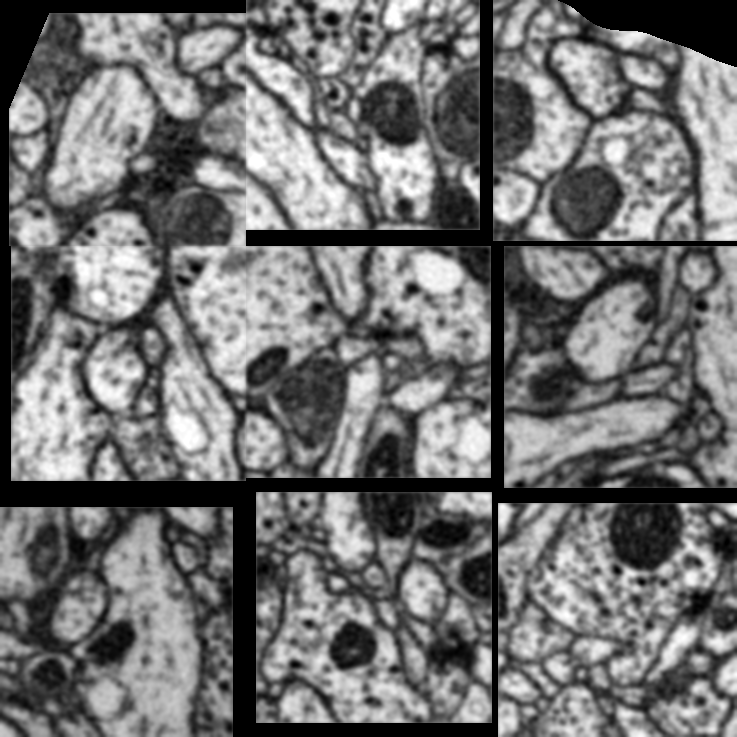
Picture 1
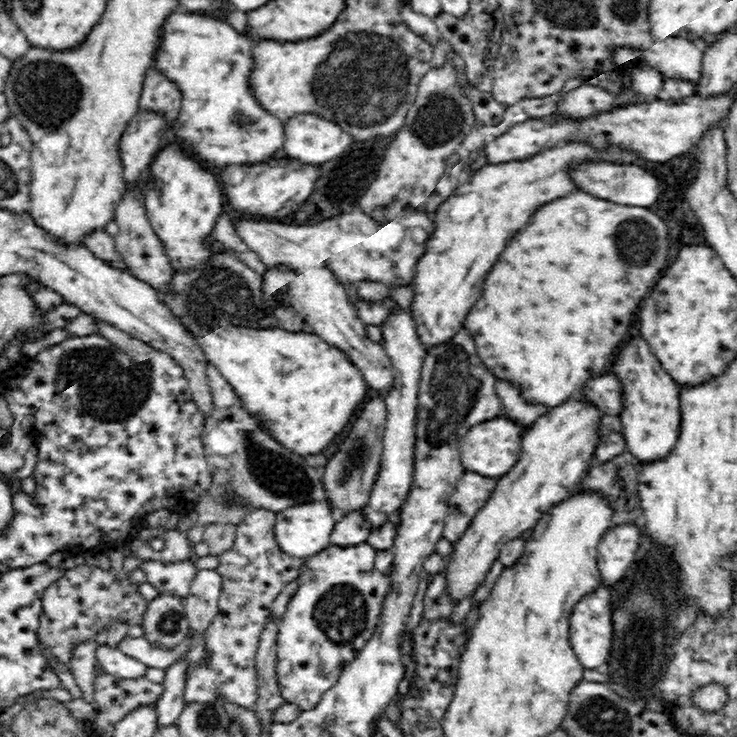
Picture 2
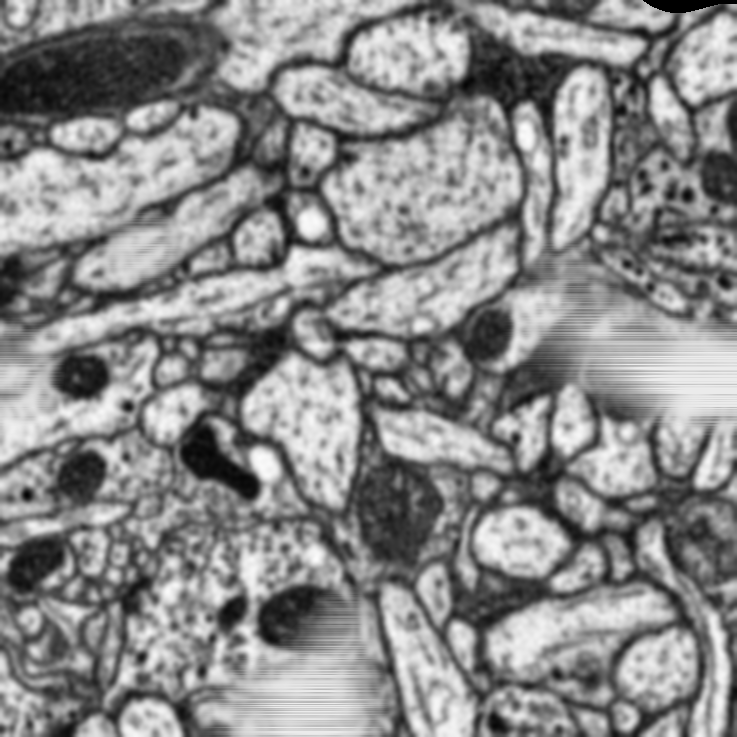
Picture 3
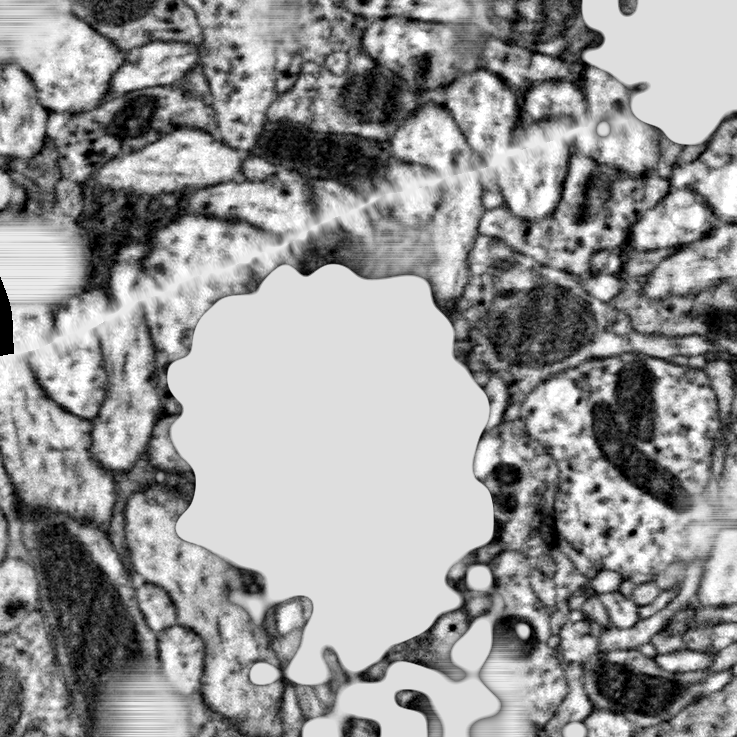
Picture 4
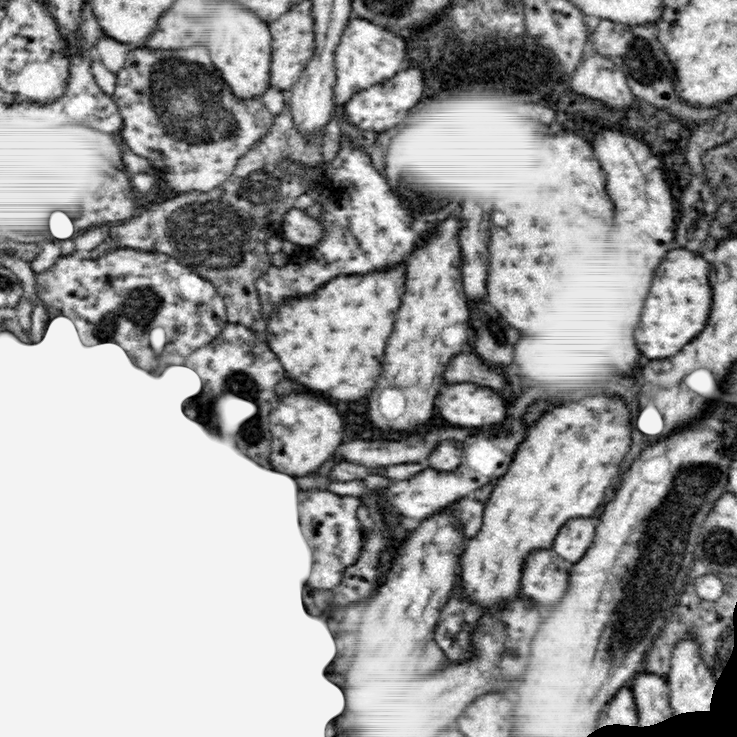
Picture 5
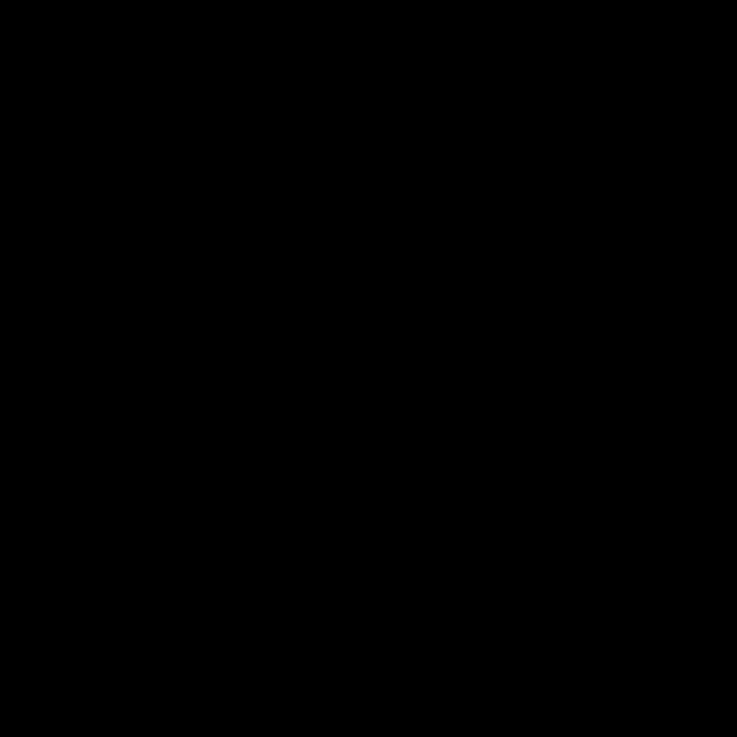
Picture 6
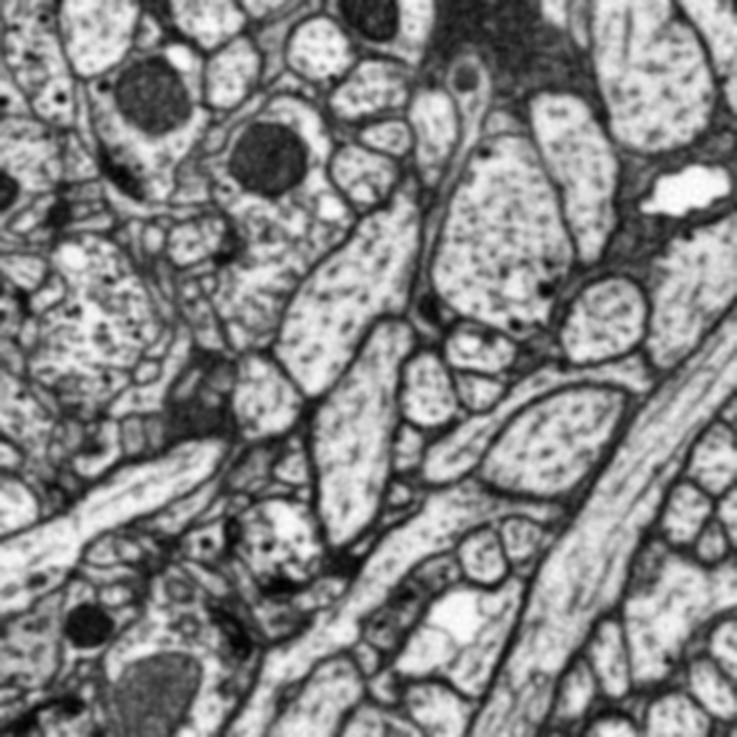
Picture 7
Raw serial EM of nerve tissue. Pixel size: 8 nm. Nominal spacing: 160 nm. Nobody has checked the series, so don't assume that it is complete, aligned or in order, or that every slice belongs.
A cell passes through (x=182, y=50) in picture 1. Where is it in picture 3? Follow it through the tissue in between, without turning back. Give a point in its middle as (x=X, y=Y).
(x=672, y=119)

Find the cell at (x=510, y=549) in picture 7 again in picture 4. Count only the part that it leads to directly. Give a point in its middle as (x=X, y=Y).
(x=158, y=614)

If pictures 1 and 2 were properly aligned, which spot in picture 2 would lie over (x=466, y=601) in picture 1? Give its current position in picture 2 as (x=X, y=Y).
(x=250, y=532)

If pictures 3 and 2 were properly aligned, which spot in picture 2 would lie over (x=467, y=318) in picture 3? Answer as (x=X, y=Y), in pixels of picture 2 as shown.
(x=427, y=232)

